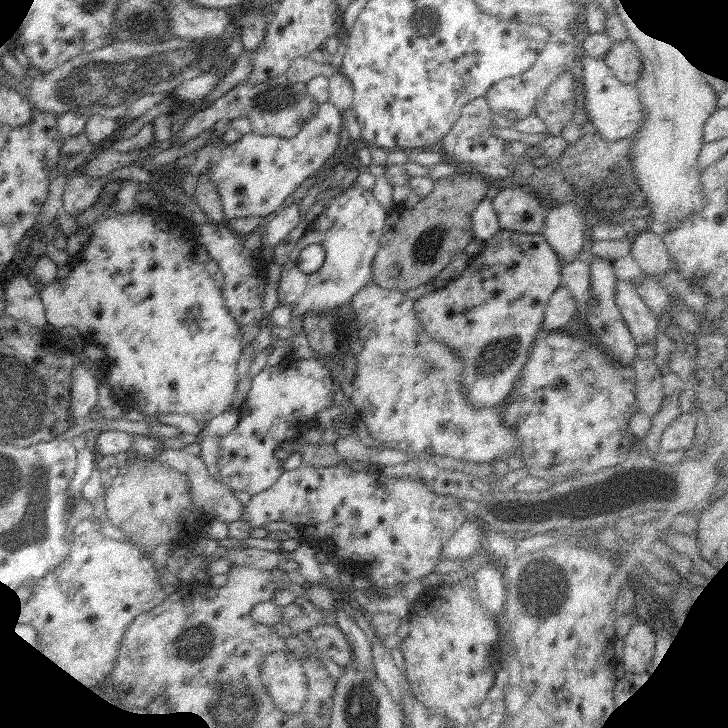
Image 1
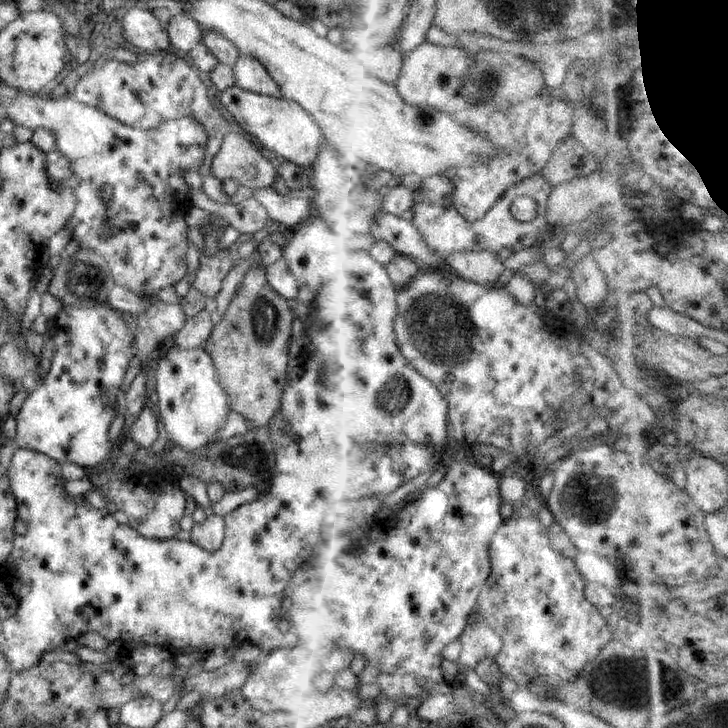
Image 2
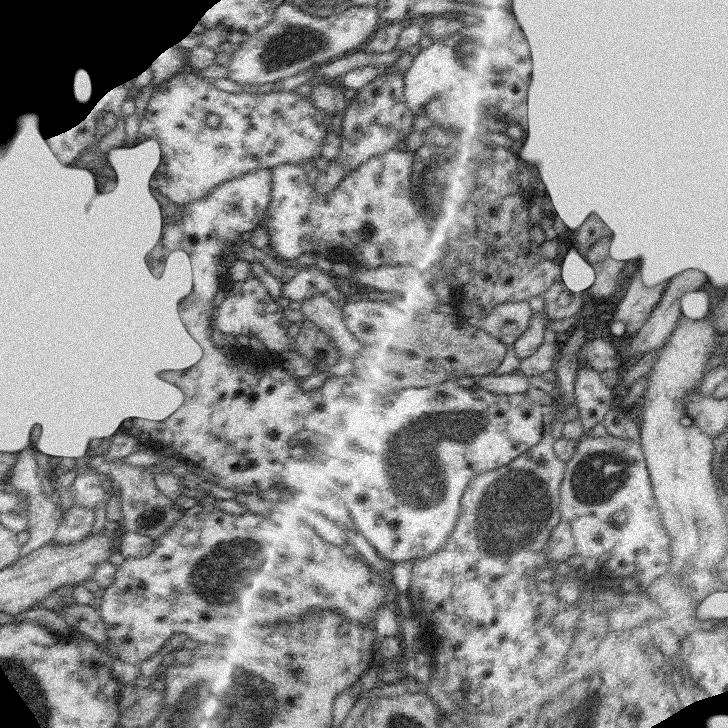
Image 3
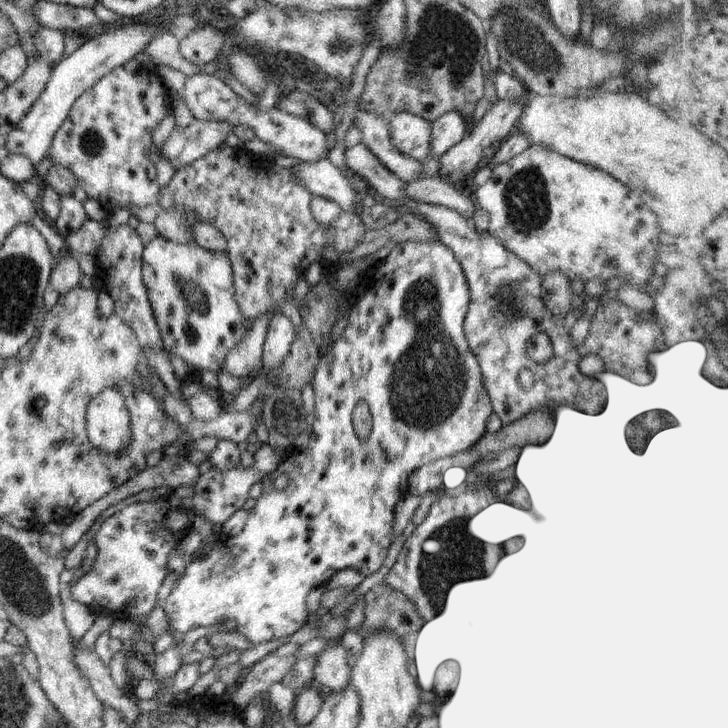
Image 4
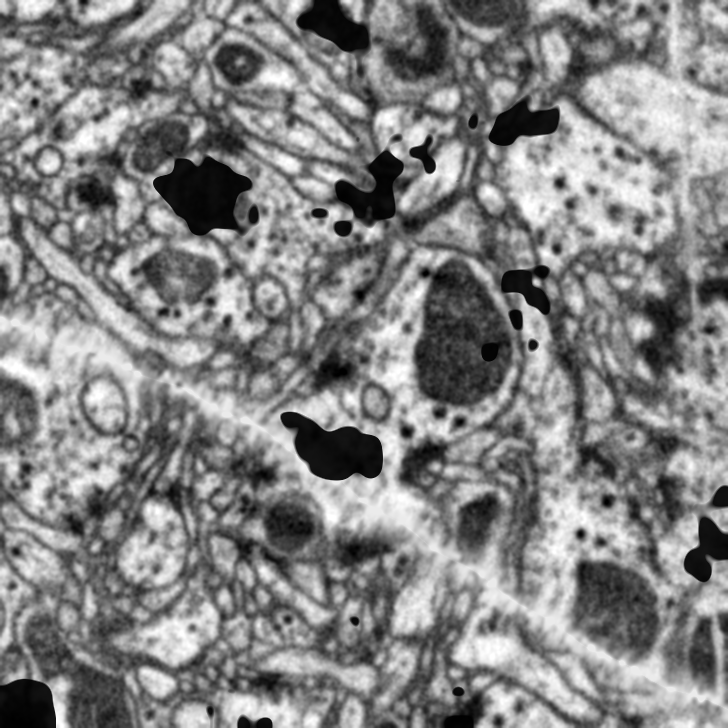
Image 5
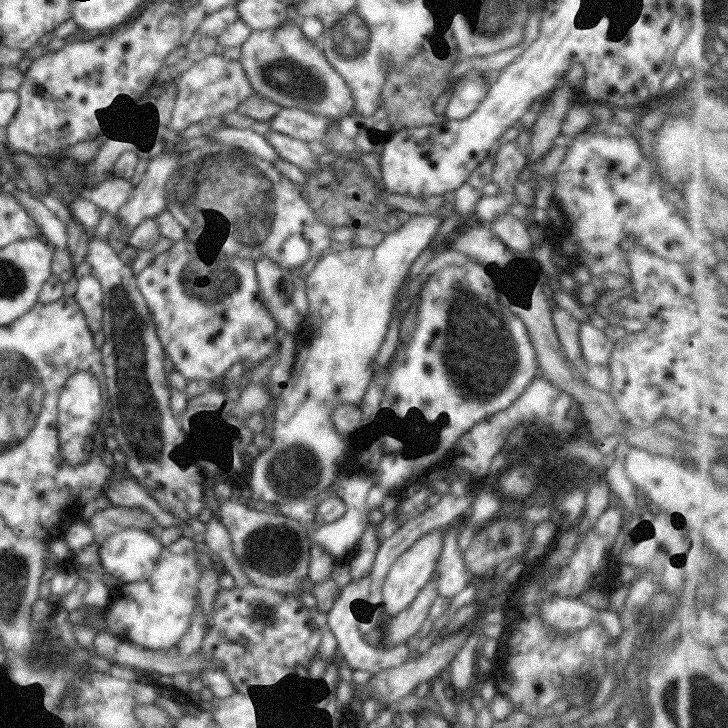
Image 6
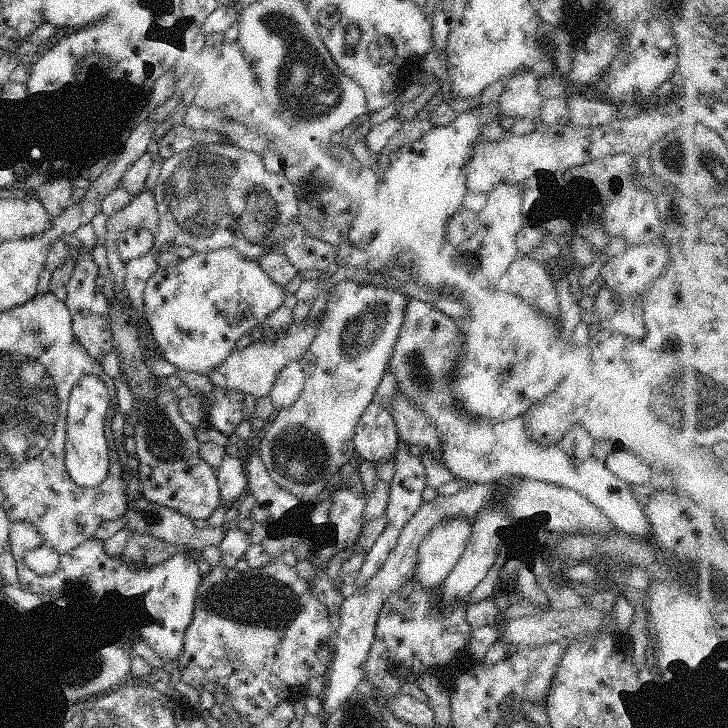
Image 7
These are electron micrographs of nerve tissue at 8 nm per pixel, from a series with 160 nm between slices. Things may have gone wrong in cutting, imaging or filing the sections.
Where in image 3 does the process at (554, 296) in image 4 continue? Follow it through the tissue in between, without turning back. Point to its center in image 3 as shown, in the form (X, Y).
(560, 545)

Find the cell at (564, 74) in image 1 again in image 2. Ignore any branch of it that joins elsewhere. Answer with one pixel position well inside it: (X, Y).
(237, 160)

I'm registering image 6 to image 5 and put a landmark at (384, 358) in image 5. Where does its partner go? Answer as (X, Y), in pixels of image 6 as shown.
(389, 376)

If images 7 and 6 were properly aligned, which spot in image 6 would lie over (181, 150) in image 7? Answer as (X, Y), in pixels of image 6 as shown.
(181, 145)

